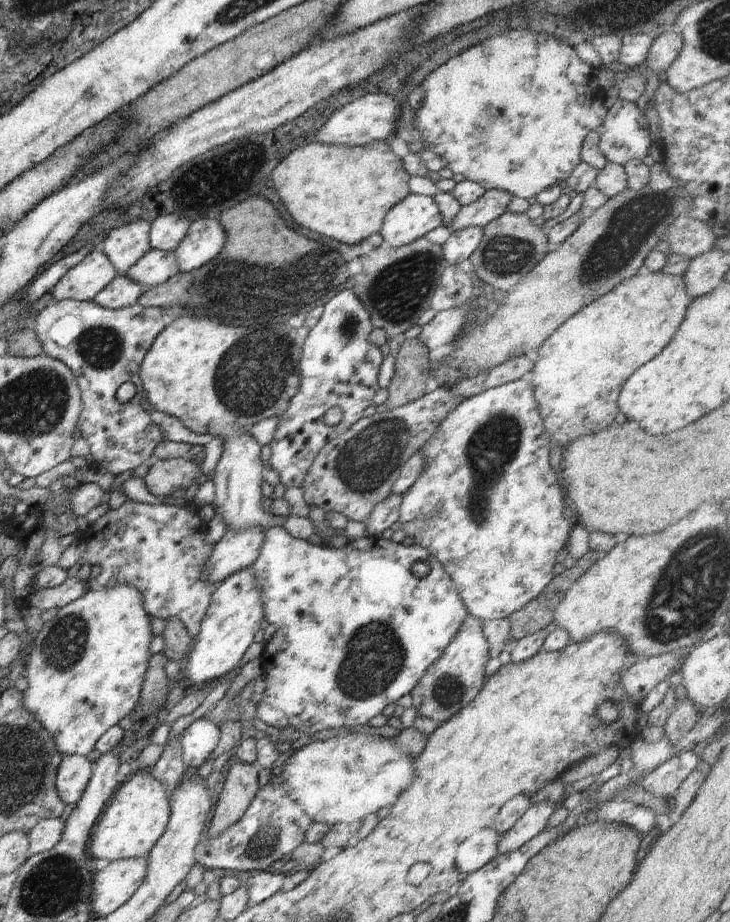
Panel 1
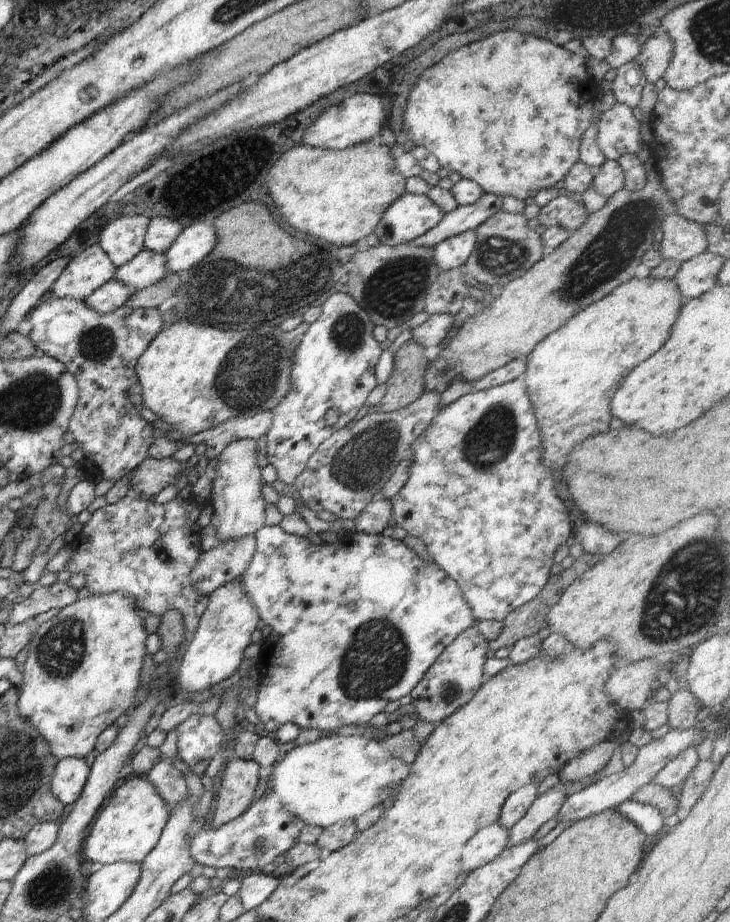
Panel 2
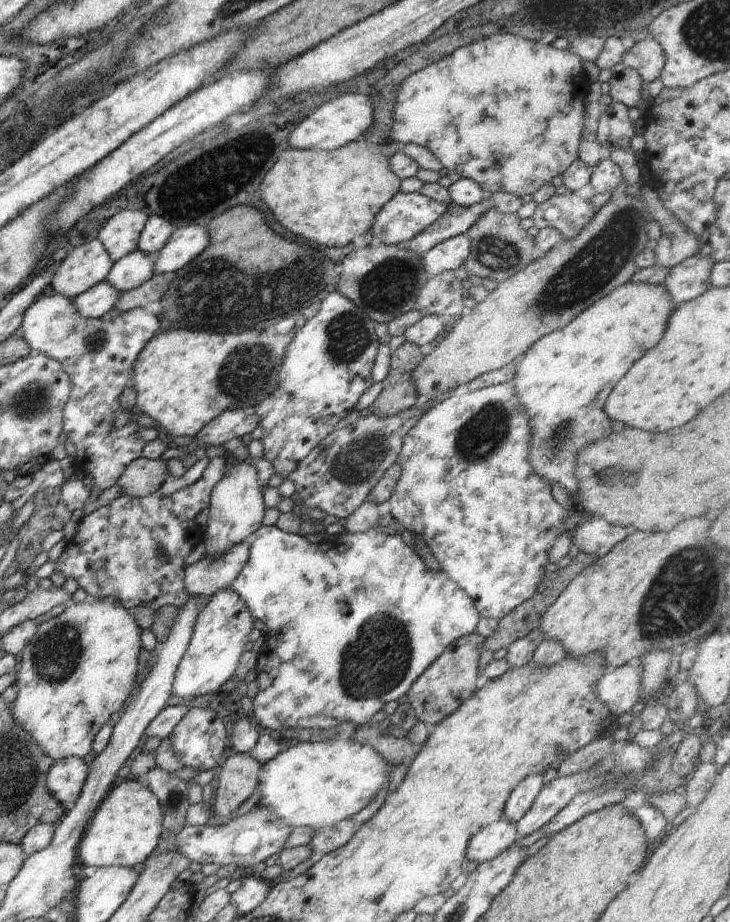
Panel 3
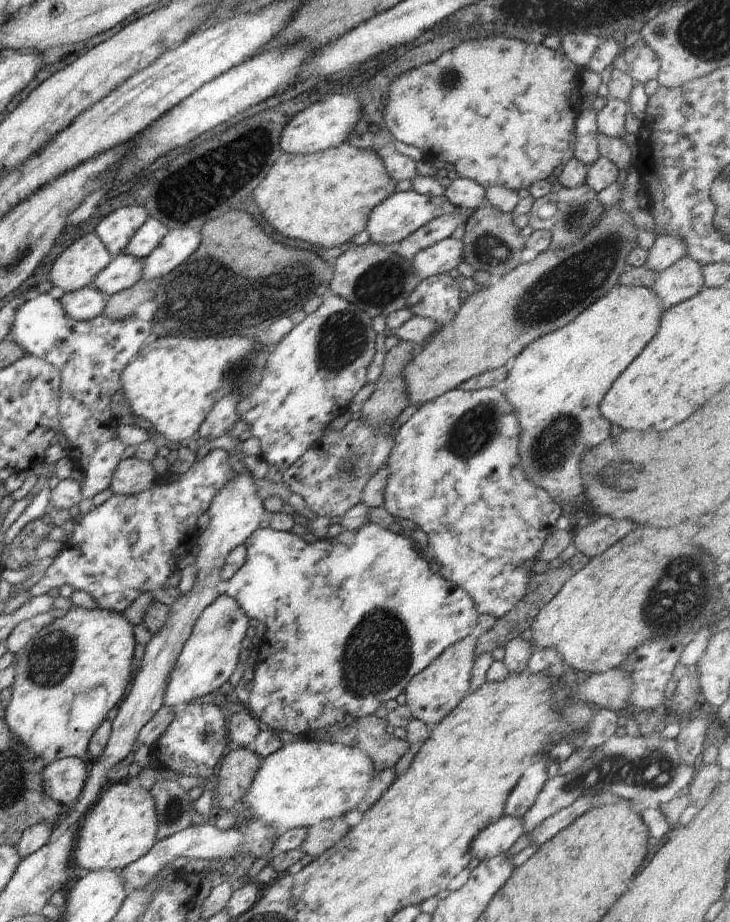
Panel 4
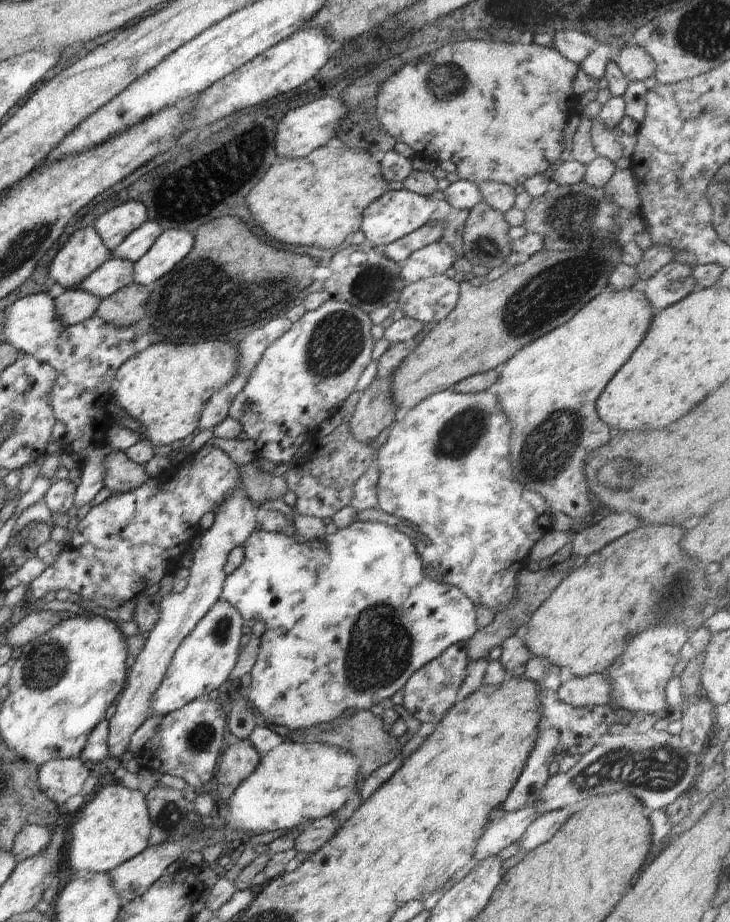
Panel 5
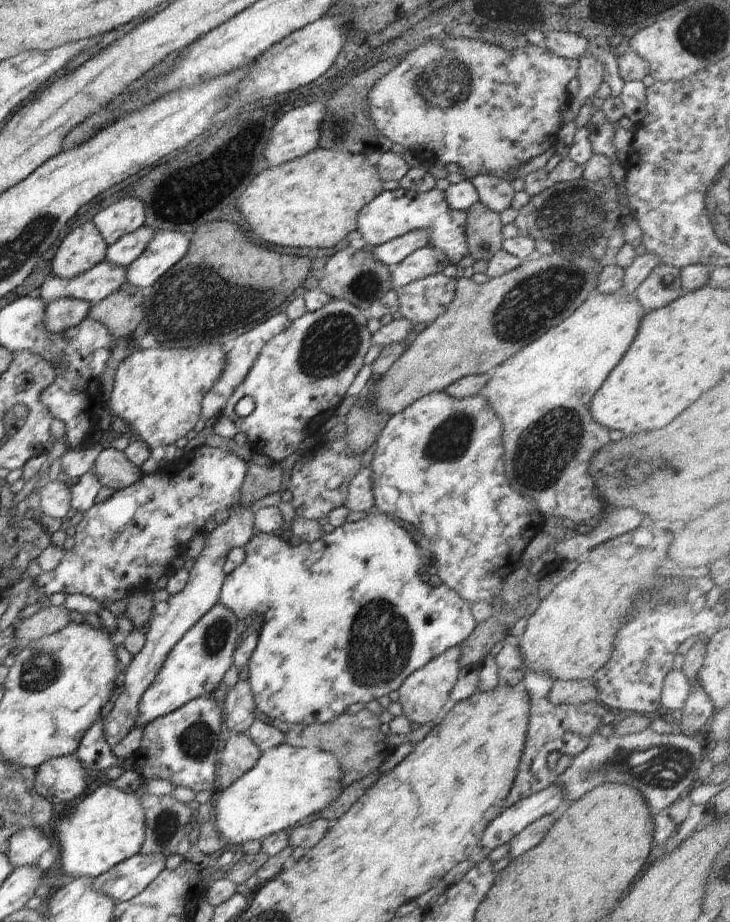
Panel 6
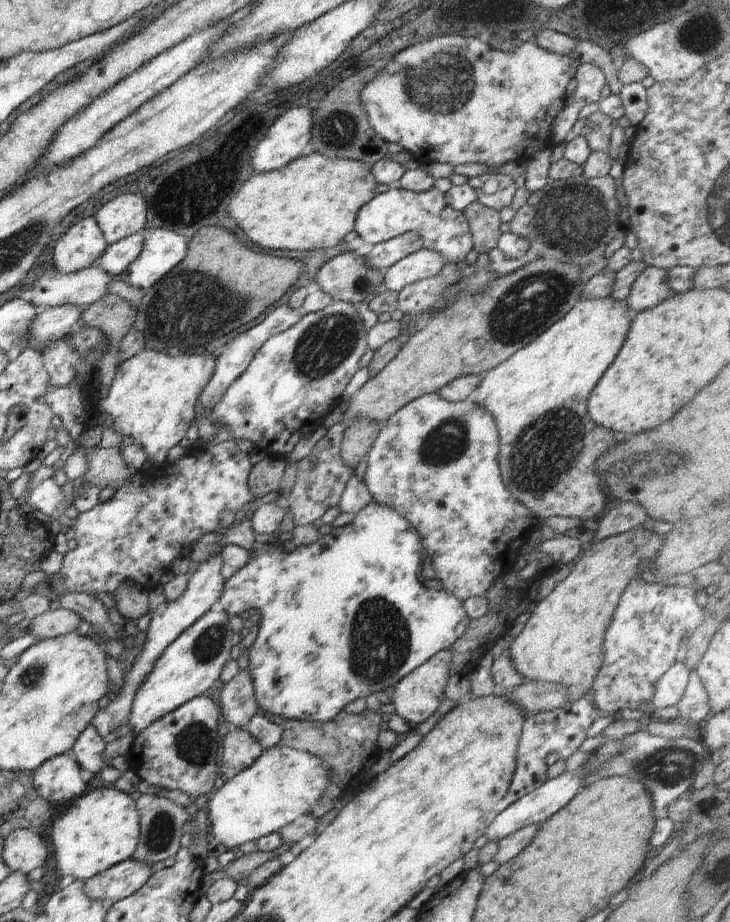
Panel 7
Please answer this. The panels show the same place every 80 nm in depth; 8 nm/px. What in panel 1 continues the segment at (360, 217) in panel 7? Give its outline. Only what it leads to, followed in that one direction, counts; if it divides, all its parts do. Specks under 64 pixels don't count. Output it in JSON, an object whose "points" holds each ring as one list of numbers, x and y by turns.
{"points":[[410,193,404,200,395,204,386,213,382,228,378,233,383,236,384,242,388,243,391,247,398,248,428,234,439,232,442,224,443,218,433,197]]}

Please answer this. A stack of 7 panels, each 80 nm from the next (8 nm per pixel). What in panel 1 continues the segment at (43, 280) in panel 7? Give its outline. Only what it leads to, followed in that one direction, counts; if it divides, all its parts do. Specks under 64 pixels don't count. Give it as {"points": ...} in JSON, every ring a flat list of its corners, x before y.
{"points":[[151,248,124,275,129,276,135,283,141,284,144,289,149,289,164,284,166,280,178,272,180,270,174,251,161,251]]}

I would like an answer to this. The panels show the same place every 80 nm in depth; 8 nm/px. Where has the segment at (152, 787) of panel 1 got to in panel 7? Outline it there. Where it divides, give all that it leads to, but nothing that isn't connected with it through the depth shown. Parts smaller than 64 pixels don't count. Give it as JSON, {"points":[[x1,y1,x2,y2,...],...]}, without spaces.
{"points":[[105,786,80,795,72,806,56,818,52,826,52,846,60,878,70,875,88,880,107,868,130,859,140,834,139,814,135,800,128,793]]}

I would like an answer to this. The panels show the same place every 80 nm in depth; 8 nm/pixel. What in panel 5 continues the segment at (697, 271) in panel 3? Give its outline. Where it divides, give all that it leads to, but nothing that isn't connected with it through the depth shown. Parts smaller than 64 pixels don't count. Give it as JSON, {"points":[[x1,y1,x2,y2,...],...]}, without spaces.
{"points":[[672,260,654,276,644,281,642,292,650,301,654,312,676,304,695,288,692,266]]}

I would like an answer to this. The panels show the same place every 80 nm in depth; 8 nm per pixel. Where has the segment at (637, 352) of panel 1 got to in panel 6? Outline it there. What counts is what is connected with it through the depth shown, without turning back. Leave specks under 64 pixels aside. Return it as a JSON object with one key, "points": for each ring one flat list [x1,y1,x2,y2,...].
{"points":[[595,290,593,293,590,293,590,296,566,320,564,320,564,322,551,328,548,332,545,332,530,344,523,346,520,349,520,352,517,352,508,360,505,360,500,366,491,368,487,372,490,375,490,380,482,391,482,395,486,397,489,405,494,409,494,412,498,415,498,418,500,418,503,424,506,478,509,480,510,486,515,491,522,493,522,496,533,498,536,501,536,504,539,506,539,511,543,514,544,518,548,516,556,516,562,519,569,518,578,526,584,527,587,520,596,518,600,515,601,511,605,509,602,498,600,498,596,492,595,480,589,475,589,466,592,456,594,456,602,446,606,446,611,440,610,436,608,436,609,429,593,419,589,404,594,393,602,386,602,383,608,378,610,372,618,366,618,363,626,354,629,346,634,342,639,329,639,324,641,323,641,318,645,314,645,310,633,294,631,295,624,292,606,294,599,293]]}

